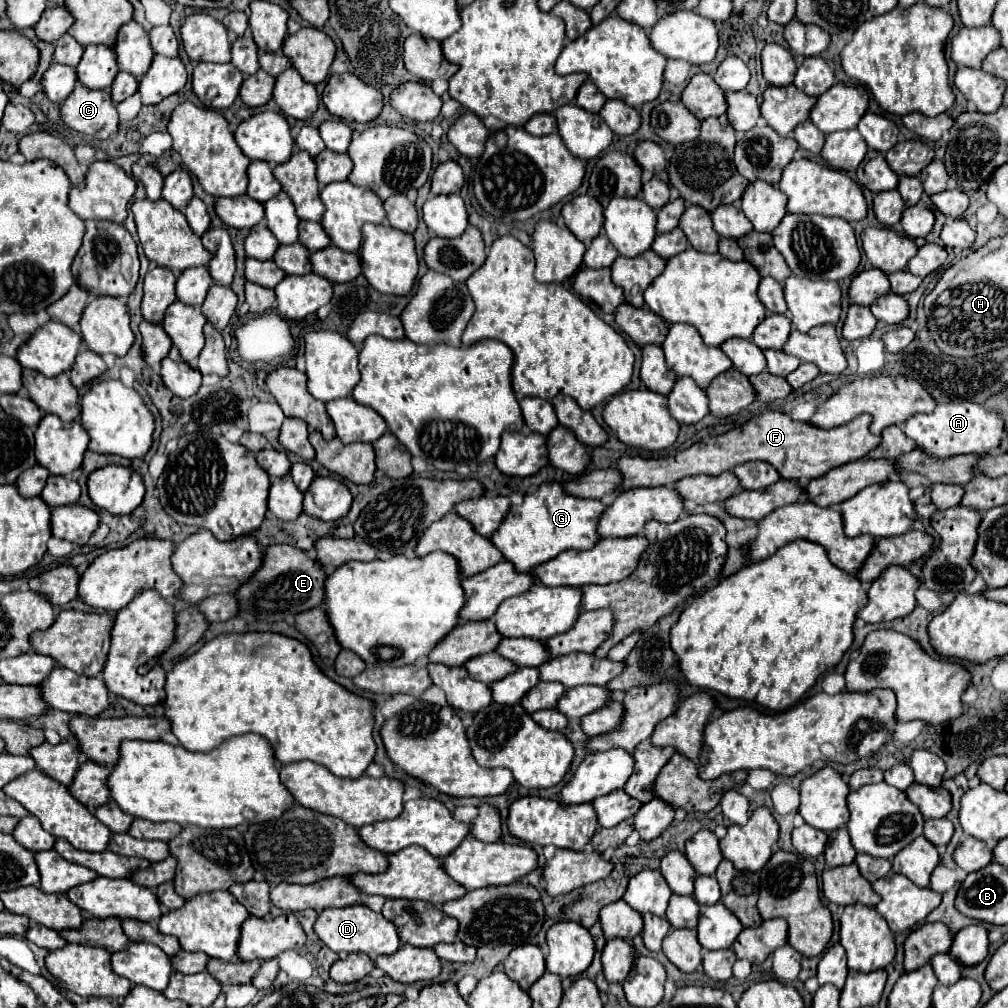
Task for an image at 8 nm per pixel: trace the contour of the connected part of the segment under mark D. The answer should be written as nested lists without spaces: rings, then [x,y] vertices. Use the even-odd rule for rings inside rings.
[[[364,905],[320,911],[314,923],[314,931],[336,953],[360,951],[374,959],[376,955],[392,955],[400,947],[400,939],[392,923],[388,923],[388,919],[384,919],[380,913],[374,913]]]

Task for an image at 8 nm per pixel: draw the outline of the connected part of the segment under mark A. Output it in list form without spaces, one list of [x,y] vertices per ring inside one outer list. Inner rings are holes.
[[[972,401],[940,403],[930,415],[914,415],[904,423],[904,433],[916,441],[916,445],[930,457],[950,459],[956,455],[988,455],[996,449],[1004,437],[1004,421],[998,413],[986,411],[984,405]]]

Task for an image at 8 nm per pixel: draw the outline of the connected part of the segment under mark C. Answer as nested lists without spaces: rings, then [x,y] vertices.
[[[76,85],[70,97],[62,103],[62,121],[80,133],[96,139],[108,139],[118,131],[118,111],[108,89],[88,89]]]

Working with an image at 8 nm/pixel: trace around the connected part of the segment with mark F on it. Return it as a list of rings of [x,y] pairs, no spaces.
[[[768,411],[758,417],[752,417],[744,425],[734,427],[724,435],[702,439],[676,455],[652,457],[652,459],[640,455],[620,457],[616,465],[620,467],[620,475],[622,475],[620,491],[632,487],[658,487],[658,485],[668,487],[674,481],[690,475],[720,475],[748,461],[770,463],[780,473],[780,477],[806,483],[810,479],[826,475],[834,467],[866,457],[868,451],[872,451],[880,443],[880,437],[872,435],[868,427],[870,427],[870,415],[860,415],[840,427],[818,429],[810,423],[794,421],[786,413]]]

